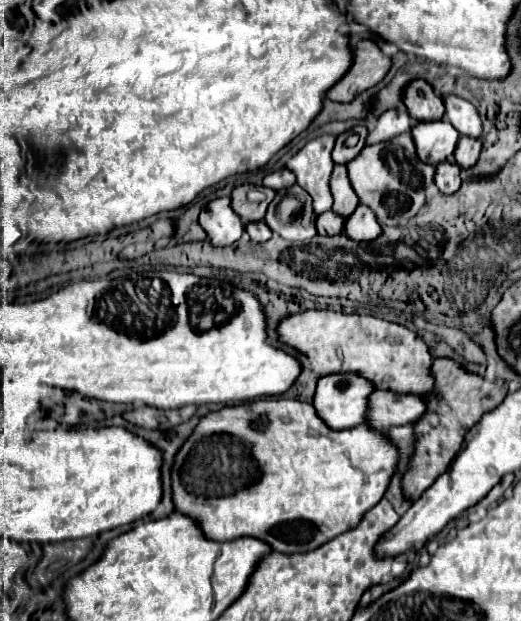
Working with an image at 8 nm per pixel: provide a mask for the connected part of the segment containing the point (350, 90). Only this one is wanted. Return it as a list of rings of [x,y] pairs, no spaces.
[[[376,40],[356,42],[354,58],[356,60],[350,74],[346,74],[346,78],[342,78],[342,82],[338,82],[338,86],[330,90],[330,100],[352,102],[364,90],[380,84],[392,66],[392,58],[378,48]]]

